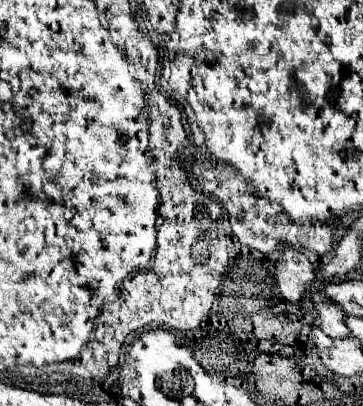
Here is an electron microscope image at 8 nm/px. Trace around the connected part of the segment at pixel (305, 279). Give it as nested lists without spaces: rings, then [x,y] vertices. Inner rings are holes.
[[[284,247],[274,275],[282,297],[290,303],[300,303],[308,293],[310,283],[316,279],[314,265],[308,261],[304,251],[294,247]]]

